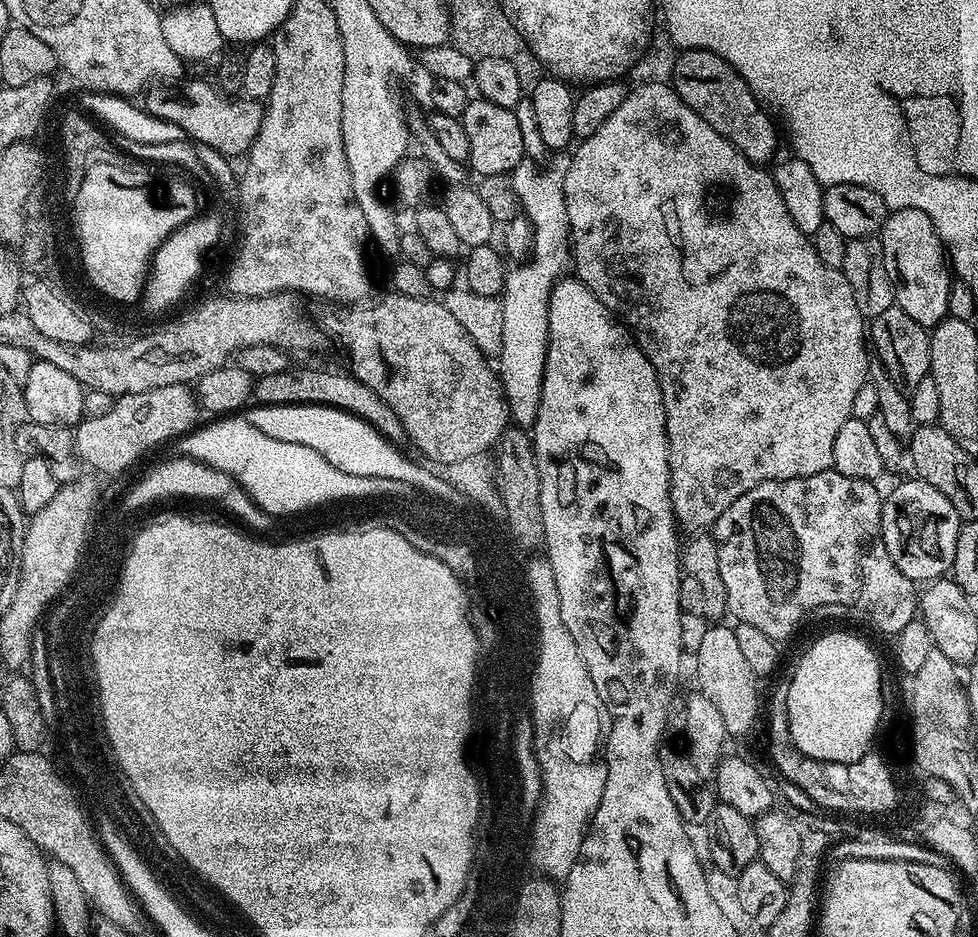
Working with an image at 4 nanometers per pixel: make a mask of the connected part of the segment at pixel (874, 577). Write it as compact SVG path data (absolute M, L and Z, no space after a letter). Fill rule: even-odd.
M829 470L810 474L802 478L790 478L789 480L767 480L758 486L754 486L746 494L742 494L735 502L716 519L714 525L714 537L718 548L719 569L722 580L726 584L726 598L728 599L727 611L741 624L749 624L757 630L762 630L771 640L783 642L792 631L800 624L800 619L814 608L824 608L827 604L841 604L844 608L853 608L864 616L872 619L872 624L880 632L895 634L906 626L906 622L917 619L918 616L918 588L890 558L890 554L884 545L884 539L880 533L880 506L882 492L876 489L877 485L871 480L859 480L843 476L842 473Z

